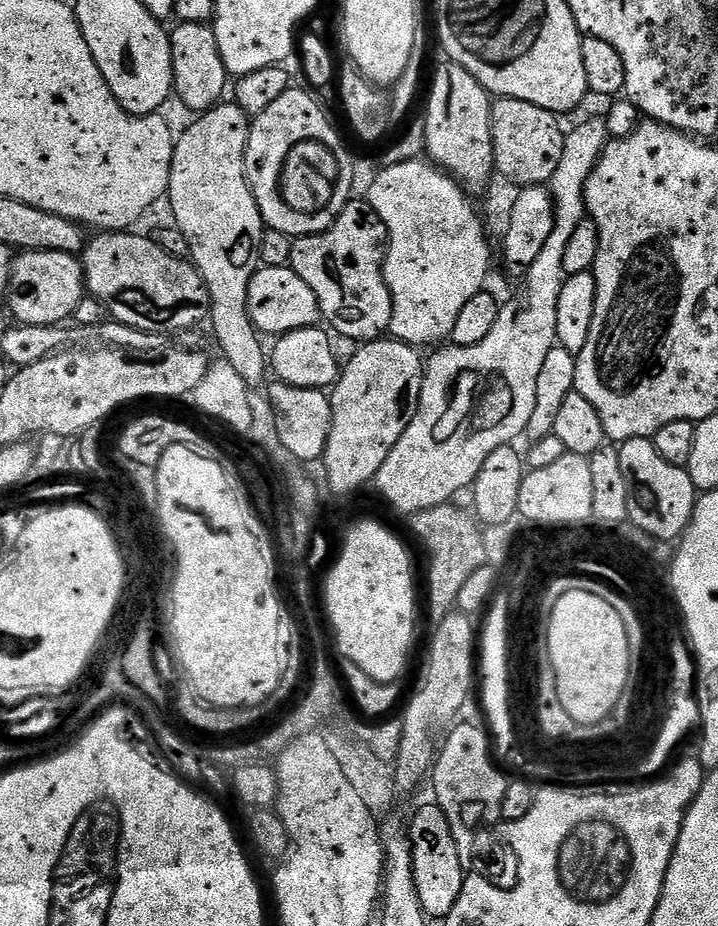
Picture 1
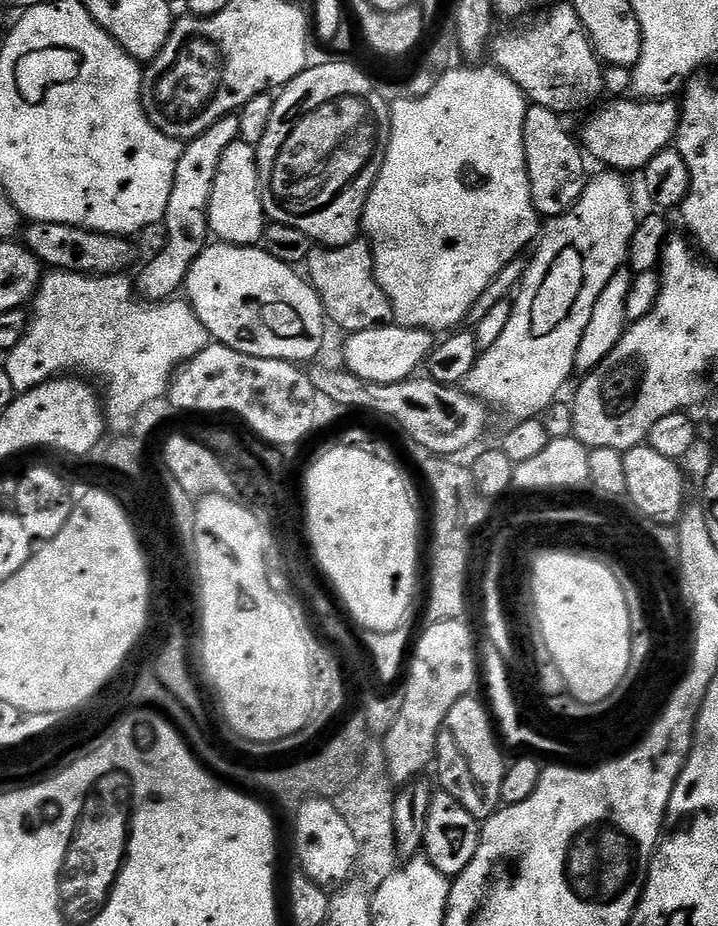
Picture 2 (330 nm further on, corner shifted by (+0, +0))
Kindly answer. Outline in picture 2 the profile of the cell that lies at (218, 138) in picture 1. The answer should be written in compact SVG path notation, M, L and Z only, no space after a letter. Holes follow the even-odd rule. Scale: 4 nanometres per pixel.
M238 139L226 146L226 154L222 154L222 162L218 162L208 207L208 231L217 241L241 246L256 246L263 241L266 217L260 197L256 149L257 145Z

